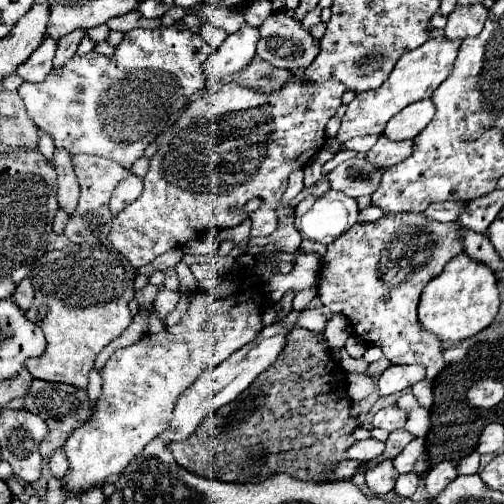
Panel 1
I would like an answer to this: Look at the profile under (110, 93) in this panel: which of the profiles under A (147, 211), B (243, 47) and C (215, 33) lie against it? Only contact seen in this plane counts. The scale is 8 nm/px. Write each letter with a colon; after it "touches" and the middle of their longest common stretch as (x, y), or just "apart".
A: touches (199, 92)
B: touches (203, 69)
C: touches (206, 41)

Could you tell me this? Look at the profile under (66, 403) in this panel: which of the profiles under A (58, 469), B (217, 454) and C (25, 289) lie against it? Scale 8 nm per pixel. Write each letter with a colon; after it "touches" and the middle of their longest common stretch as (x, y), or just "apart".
A: touches (54, 452)
B: apart
C: apart

